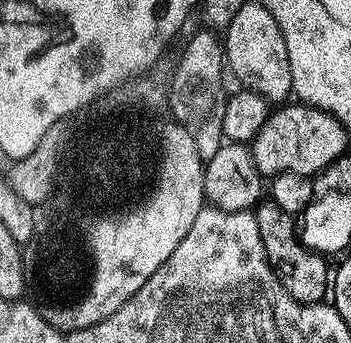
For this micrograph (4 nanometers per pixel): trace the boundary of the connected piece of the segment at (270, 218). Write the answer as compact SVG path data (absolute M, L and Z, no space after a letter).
M273 201L259 202L254 211L256 225L260 229L260 241L271 267L278 274L282 288L298 303L321 303L328 295L327 260L317 251L303 245L299 238L299 224L295 216L289 215Z

